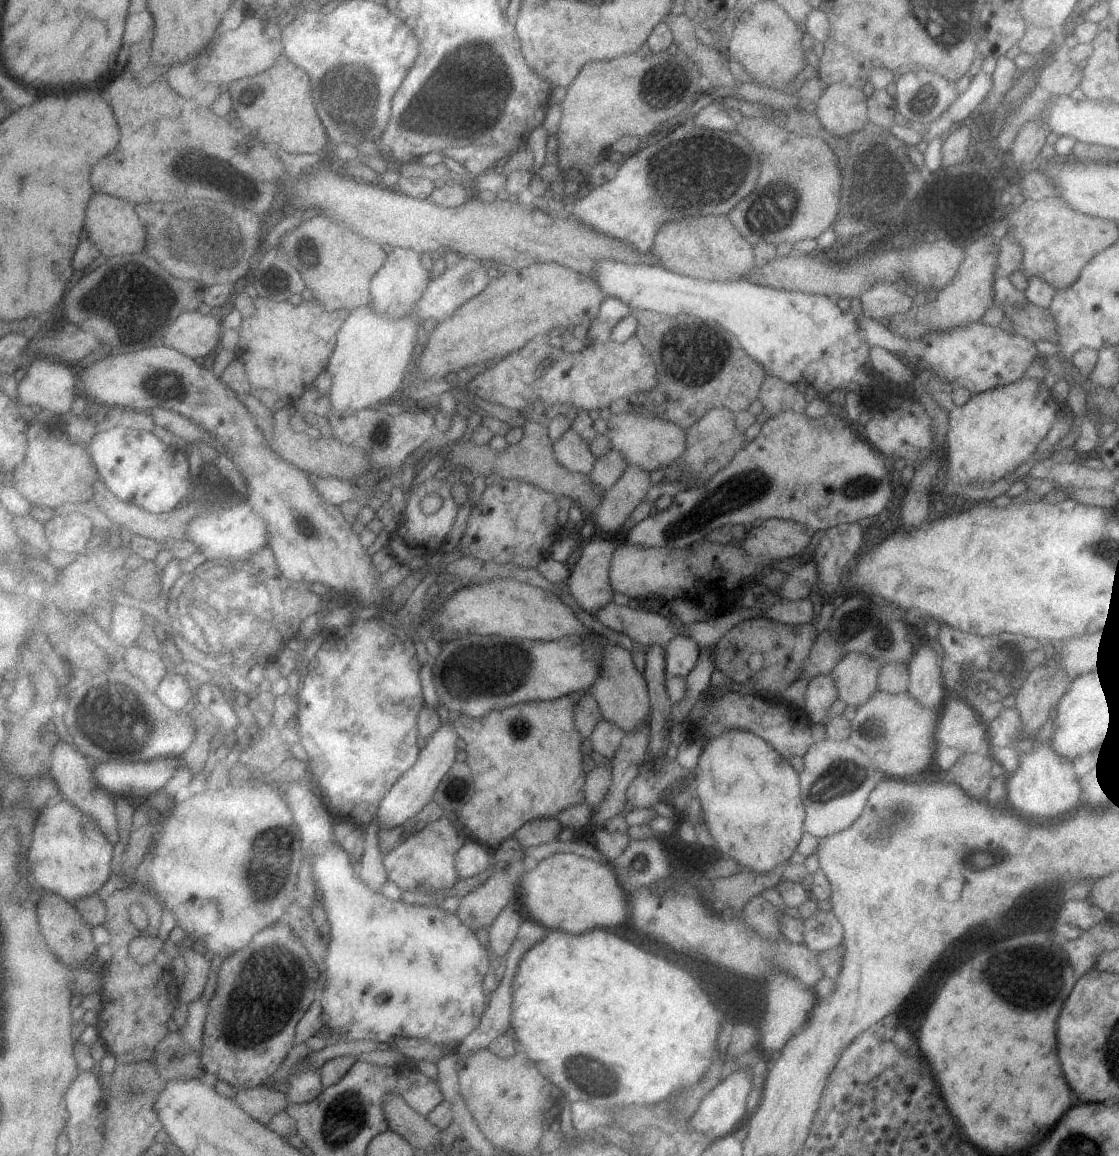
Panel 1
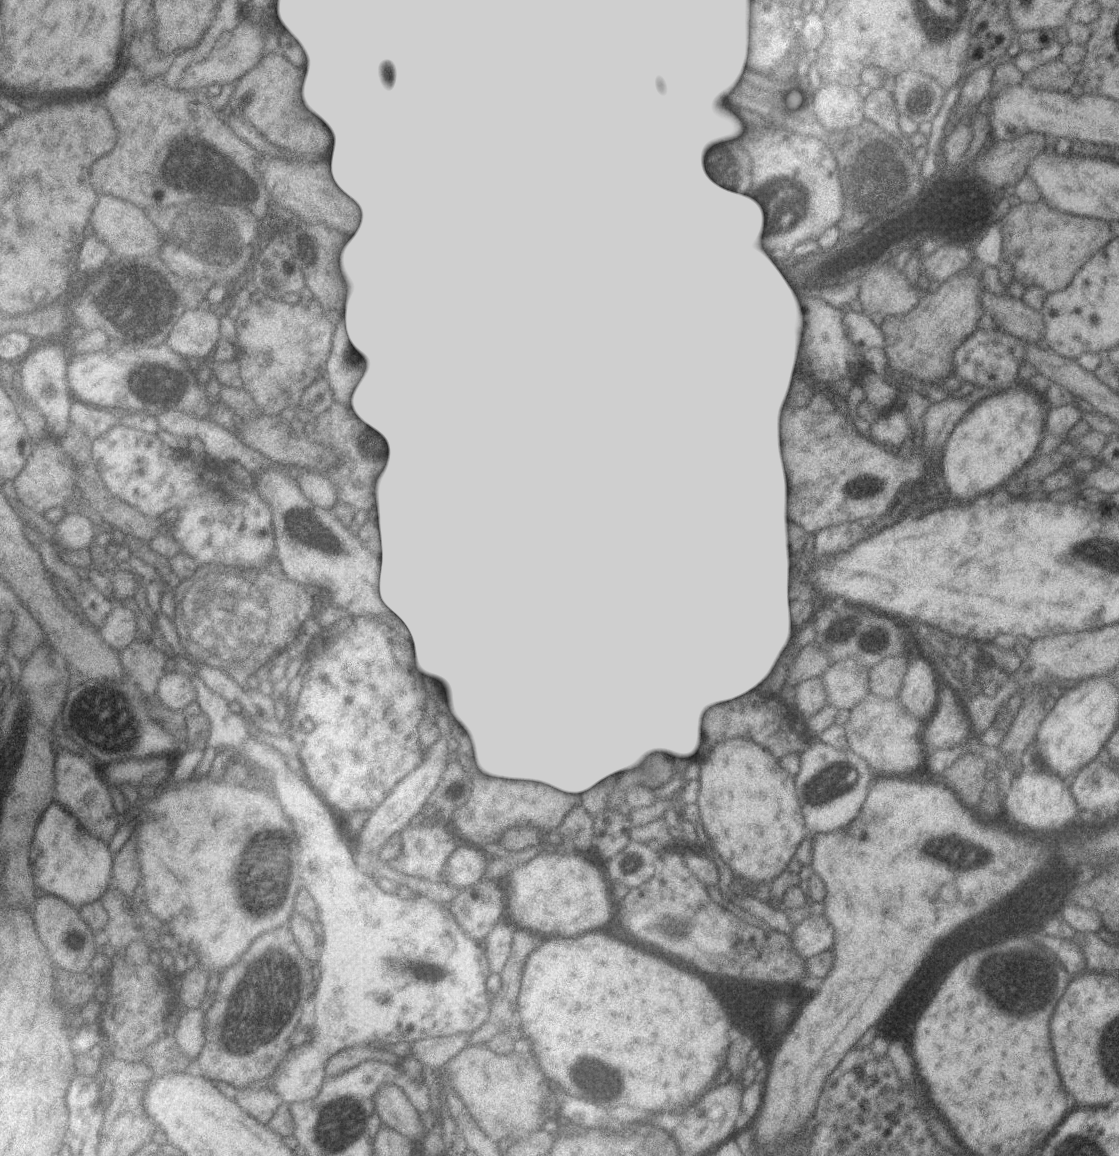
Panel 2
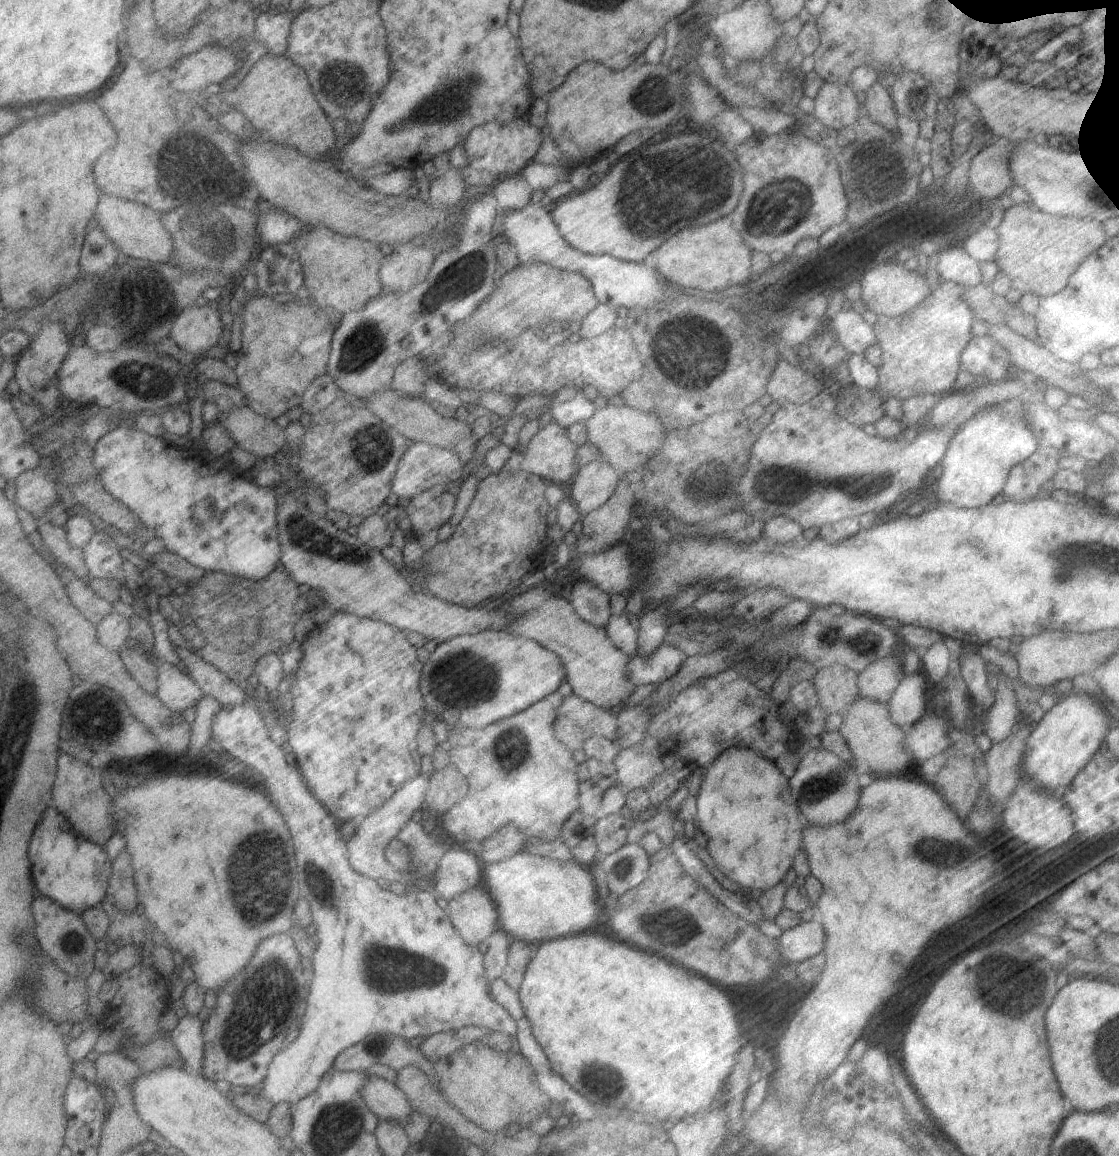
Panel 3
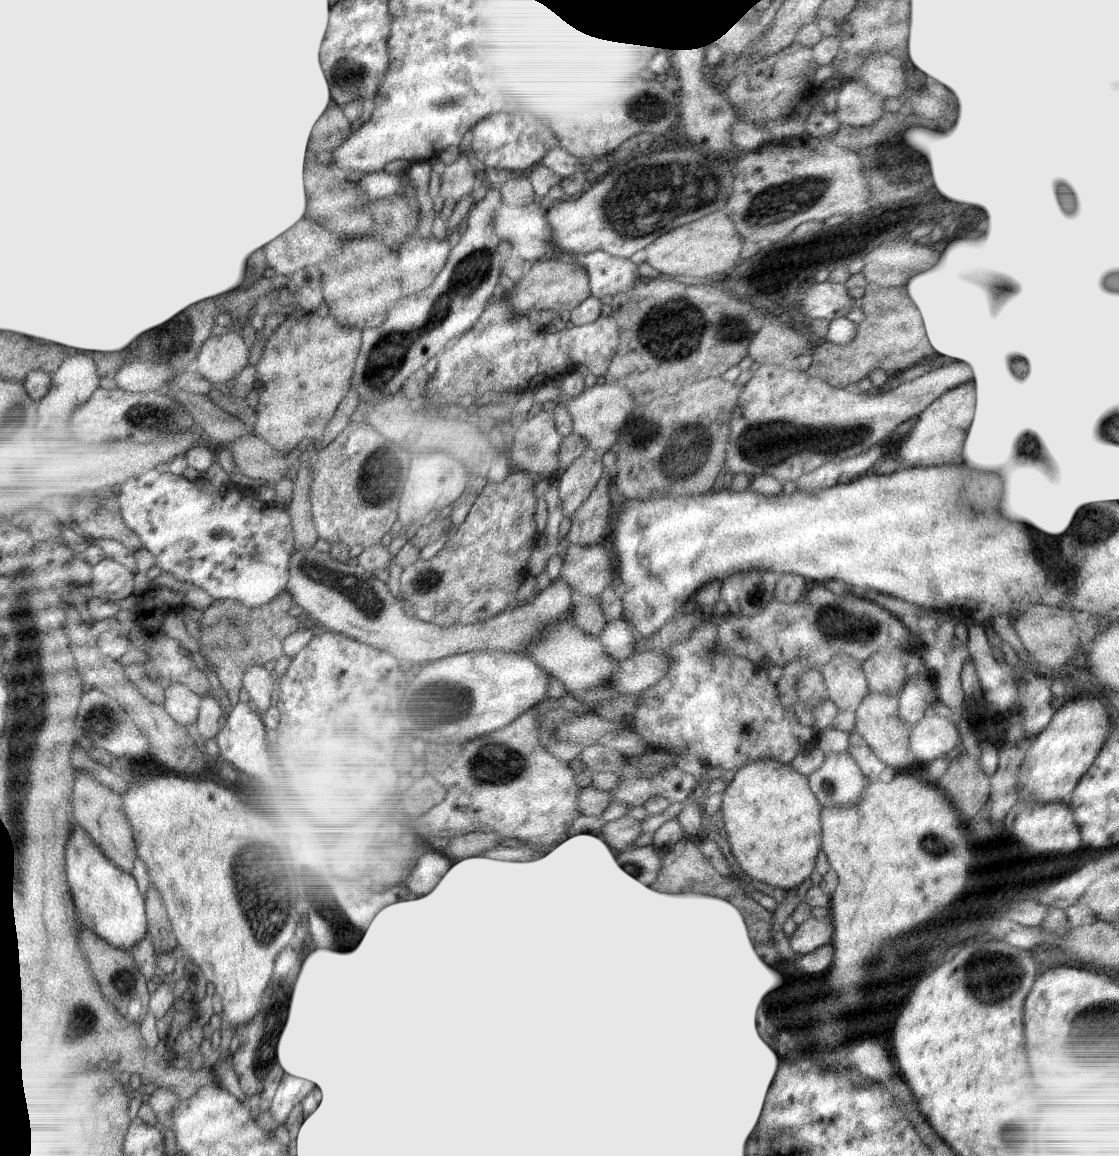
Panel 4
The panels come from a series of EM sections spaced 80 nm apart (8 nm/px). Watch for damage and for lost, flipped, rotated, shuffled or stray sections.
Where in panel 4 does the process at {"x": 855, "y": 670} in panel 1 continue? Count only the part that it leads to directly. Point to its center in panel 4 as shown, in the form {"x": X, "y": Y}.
{"x": 845, "y": 682}

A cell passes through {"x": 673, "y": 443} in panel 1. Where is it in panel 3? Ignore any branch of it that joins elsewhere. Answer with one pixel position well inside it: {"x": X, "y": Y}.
{"x": 626, "y": 437}

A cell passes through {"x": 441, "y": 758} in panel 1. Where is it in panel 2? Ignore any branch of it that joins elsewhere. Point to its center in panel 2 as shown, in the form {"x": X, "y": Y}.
{"x": 388, "y": 818}

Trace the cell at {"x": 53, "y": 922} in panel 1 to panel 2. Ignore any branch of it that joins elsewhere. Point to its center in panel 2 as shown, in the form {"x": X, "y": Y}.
{"x": 61, "y": 926}

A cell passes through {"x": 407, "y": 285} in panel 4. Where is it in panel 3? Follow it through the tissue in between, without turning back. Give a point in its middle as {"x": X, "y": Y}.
{"x": 408, "y": 265}

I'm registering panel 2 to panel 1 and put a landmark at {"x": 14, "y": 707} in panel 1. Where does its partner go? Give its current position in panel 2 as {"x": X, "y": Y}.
{"x": 14, "y": 707}

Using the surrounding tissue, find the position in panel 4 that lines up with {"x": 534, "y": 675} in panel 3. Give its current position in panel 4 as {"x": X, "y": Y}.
{"x": 527, "y": 688}

